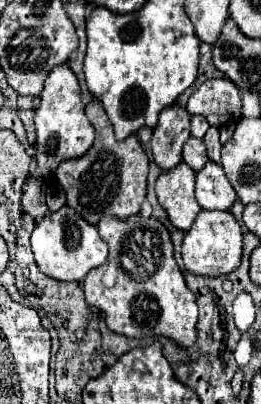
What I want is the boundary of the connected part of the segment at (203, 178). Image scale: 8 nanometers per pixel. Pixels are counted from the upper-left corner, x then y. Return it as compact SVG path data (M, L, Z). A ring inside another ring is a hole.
M208 162L196 174L196 200L204 210L230 210L236 194L224 170L216 162Z

